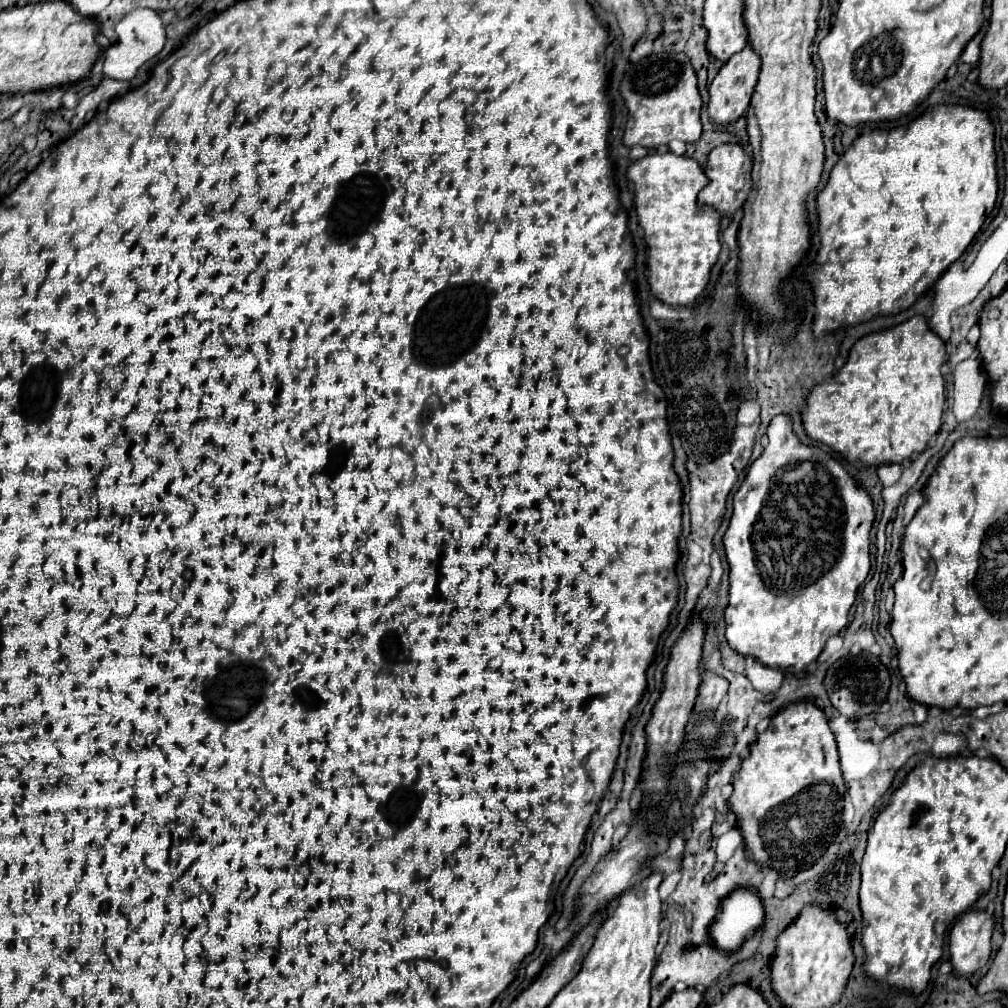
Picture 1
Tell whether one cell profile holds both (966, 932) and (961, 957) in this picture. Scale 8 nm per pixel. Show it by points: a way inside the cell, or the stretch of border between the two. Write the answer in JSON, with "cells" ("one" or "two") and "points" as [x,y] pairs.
{"cells":"one","points":[[964,945]]}

